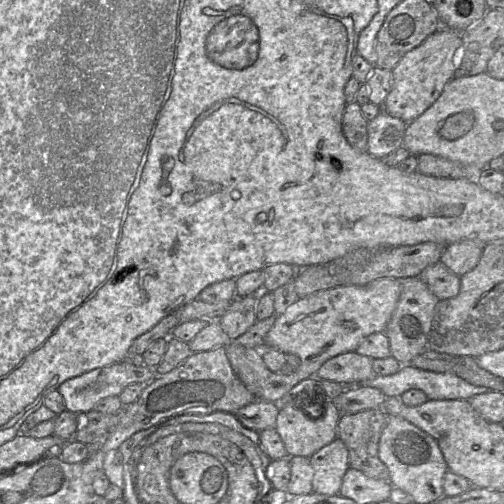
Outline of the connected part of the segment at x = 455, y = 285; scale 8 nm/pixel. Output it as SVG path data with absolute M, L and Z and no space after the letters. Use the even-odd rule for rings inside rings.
M440 261L426 267L418 277L439 300L453 298L460 292L460 277Z

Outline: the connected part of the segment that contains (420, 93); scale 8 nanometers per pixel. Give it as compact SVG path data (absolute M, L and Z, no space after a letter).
M440 27L418 47L407 52L391 70L392 87L382 110L410 123L426 111L440 96L445 85L455 76L454 54L462 46L461 33Z

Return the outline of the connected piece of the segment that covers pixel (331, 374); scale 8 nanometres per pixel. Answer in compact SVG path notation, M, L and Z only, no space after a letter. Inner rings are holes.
M355 351L327 360L316 373L316 377L321 380L336 382L345 387L360 385L374 376L372 359Z

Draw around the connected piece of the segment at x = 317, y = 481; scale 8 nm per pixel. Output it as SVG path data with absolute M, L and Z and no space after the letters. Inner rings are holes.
M336 438L309 460L313 468L312 492L329 496L339 494L343 477L350 467L348 449L343 441Z

